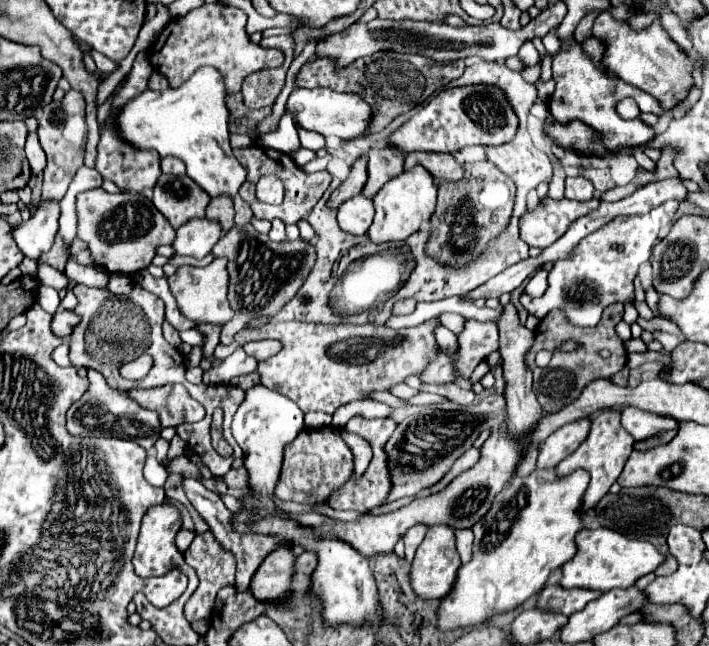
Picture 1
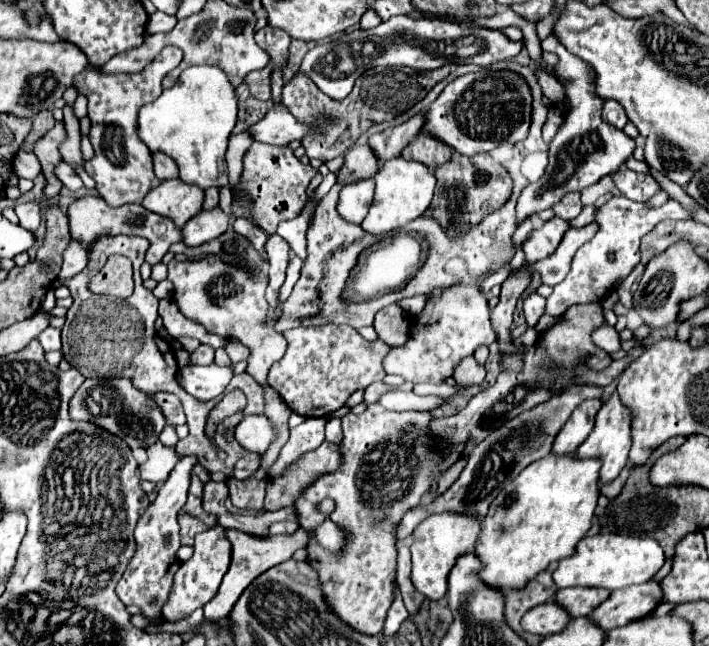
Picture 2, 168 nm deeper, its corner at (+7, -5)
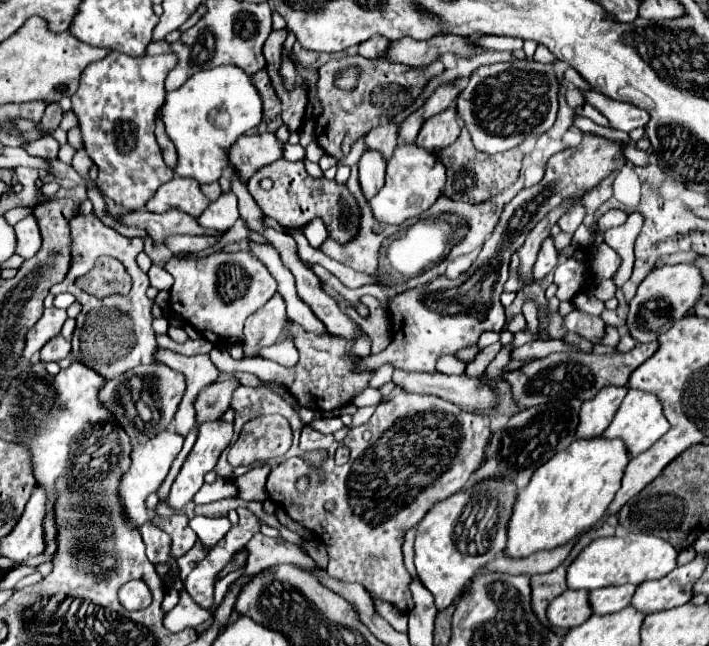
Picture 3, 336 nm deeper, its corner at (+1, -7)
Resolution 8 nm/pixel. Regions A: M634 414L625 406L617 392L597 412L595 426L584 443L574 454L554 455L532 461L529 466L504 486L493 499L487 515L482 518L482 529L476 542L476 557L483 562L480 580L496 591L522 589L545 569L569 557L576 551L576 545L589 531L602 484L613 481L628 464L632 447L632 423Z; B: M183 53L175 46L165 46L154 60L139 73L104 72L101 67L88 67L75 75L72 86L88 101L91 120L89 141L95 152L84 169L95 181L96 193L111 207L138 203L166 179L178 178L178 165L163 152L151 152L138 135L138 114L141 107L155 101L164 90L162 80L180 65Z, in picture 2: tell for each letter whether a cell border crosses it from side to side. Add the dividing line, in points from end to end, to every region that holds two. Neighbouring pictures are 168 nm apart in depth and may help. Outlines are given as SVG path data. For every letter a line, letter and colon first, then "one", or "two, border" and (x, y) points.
A: two, border (573, 456), (579, 458), (596, 457), (601, 462), (599, 470), (599, 482), (601, 484)
B: two, border (152, 152), (153, 172), (162, 180)

